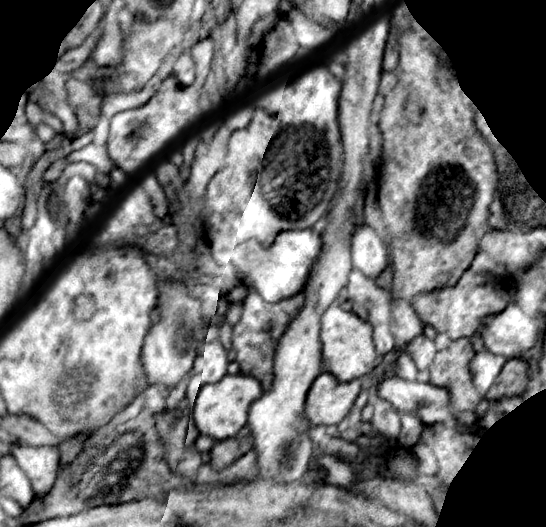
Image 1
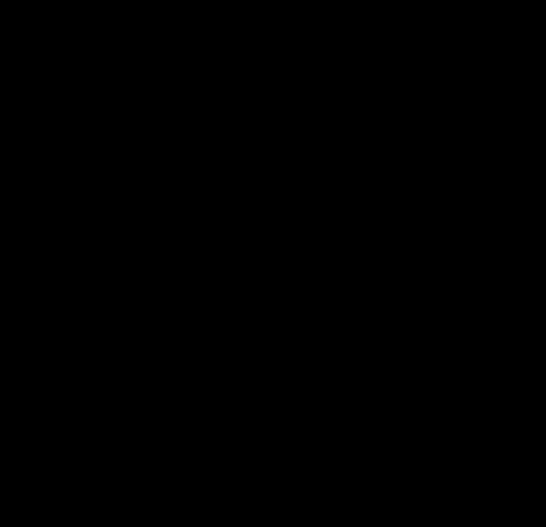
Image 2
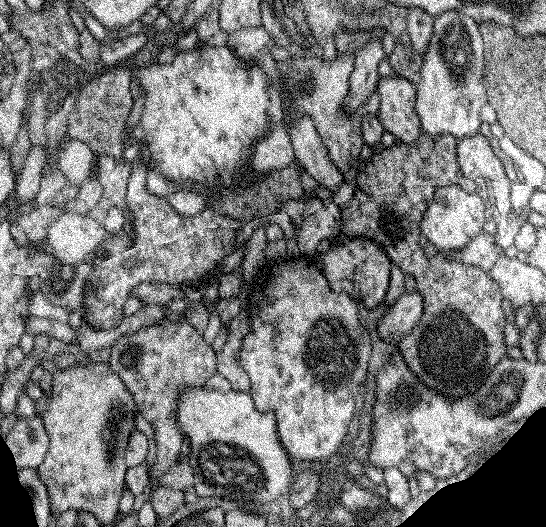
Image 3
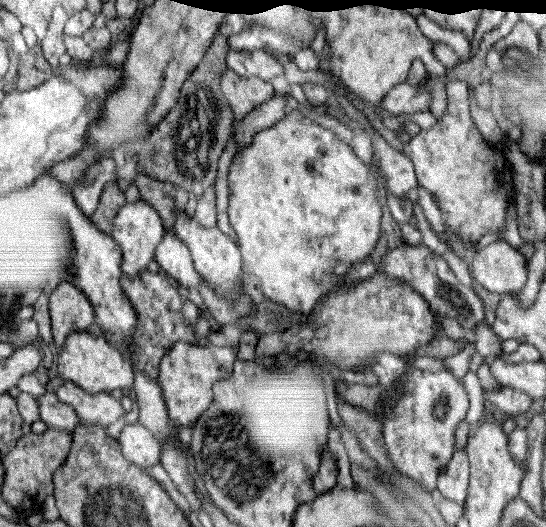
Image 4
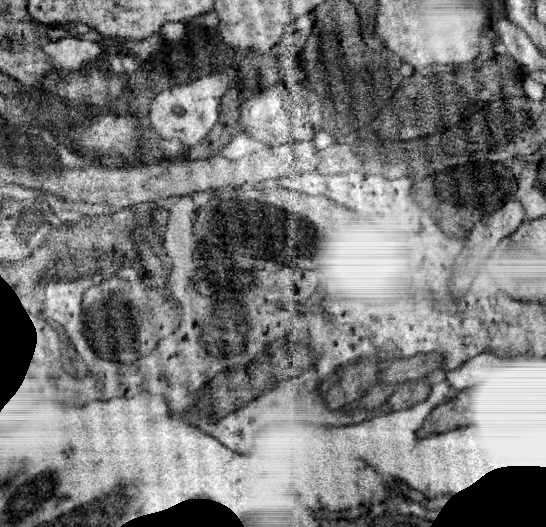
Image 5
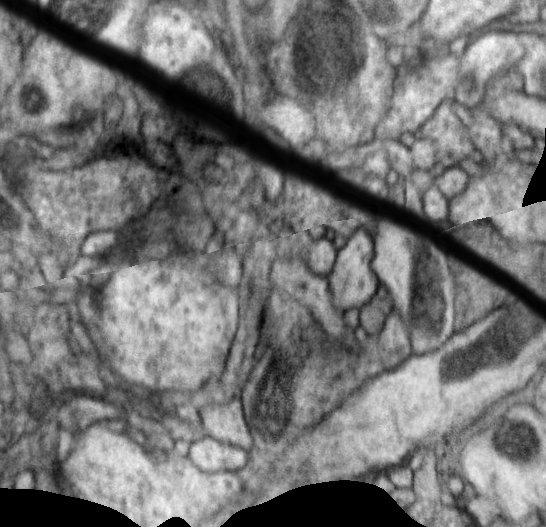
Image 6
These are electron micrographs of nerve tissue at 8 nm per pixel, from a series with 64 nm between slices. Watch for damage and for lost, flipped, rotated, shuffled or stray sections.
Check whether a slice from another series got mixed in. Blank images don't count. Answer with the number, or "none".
5

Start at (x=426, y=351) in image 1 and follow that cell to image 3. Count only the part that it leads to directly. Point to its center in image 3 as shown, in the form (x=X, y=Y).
(x=525, y=238)

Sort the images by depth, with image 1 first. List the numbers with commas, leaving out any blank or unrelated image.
1, 4, 6, 3

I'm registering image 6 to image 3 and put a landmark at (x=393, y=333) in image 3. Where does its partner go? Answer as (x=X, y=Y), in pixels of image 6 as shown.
(x=268, y=104)

